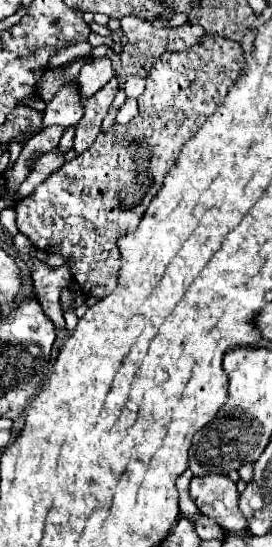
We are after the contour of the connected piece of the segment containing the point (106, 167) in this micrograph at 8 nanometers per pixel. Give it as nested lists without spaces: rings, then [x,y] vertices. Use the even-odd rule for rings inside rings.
[[[205,35],[187,51],[163,53],[147,75],[145,91],[137,97],[137,117],[127,125],[115,123],[109,131],[101,131],[85,153],[51,173],[33,195],[17,203],[19,231],[37,249],[63,255],[65,263],[71,263],[73,281],[87,297],[101,299],[113,291],[119,271],[117,239],[139,225],[181,145],[217,109],[241,69],[239,43],[219,35]]]

